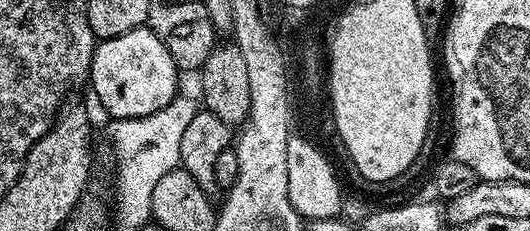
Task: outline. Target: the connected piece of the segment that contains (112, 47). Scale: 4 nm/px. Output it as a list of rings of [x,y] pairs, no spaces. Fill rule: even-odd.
[[[148,27],[127,31],[127,35],[119,35],[115,39],[100,42],[94,48],[93,62],[89,65],[87,81],[93,84],[93,93],[101,100],[101,105],[113,116],[113,119],[128,119],[131,117],[146,117],[171,103],[178,96],[177,76],[179,70],[171,59],[171,51],[163,47],[163,43]]]

